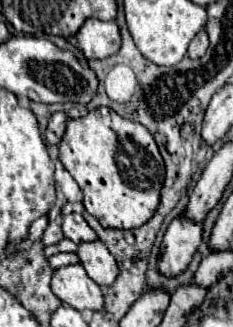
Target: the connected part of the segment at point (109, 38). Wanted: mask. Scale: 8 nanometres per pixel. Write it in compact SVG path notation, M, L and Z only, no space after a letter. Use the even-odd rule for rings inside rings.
M90 18L84 22L80 32L76 34L78 46L88 60L92 58L106 58L120 50L122 36L116 22L104 22Z

